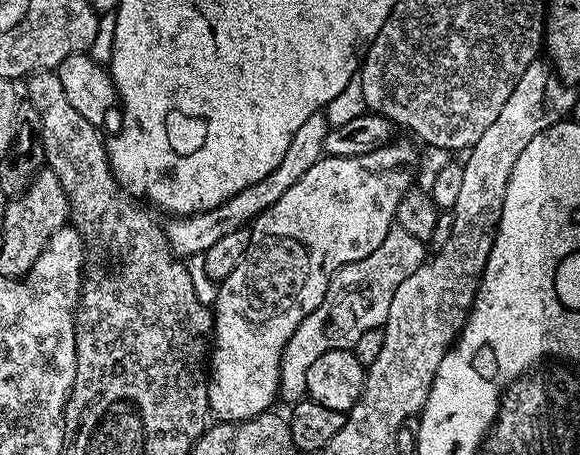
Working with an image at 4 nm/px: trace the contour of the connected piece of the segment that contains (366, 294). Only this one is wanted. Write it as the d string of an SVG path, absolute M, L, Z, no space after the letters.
M395 225L390 228L388 237L384 237L380 249L372 249L372 253L360 261L345 263L332 277L322 304L308 313L304 321L300 321L296 333L292 333L286 342L280 369L281 398L301 400L306 395L308 369L318 358L324 357L324 353L329 351L353 348L354 343L360 341L361 335L368 333L368 329L382 327L396 289L400 289L400 284L412 277L412 273L416 273L416 269L427 258L427 244L412 237L408 229Z

